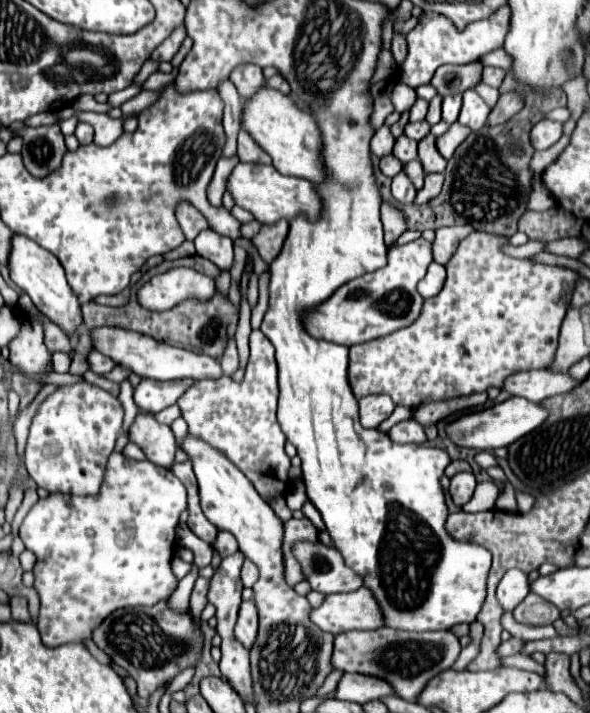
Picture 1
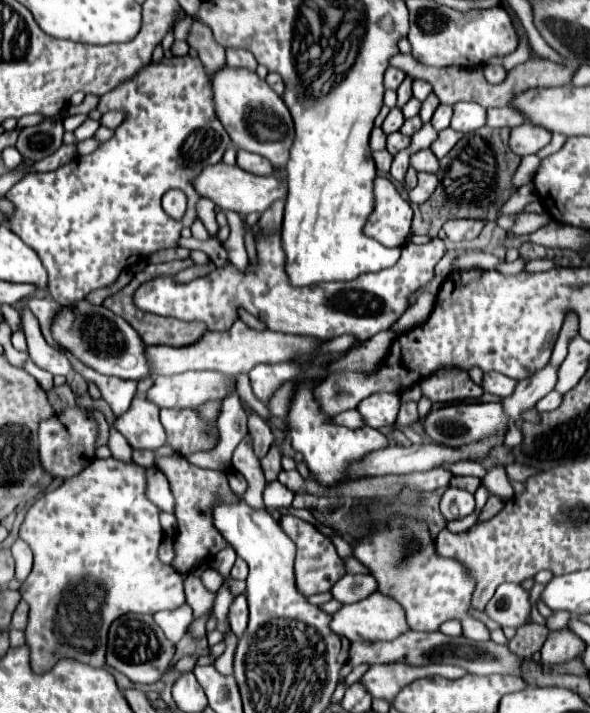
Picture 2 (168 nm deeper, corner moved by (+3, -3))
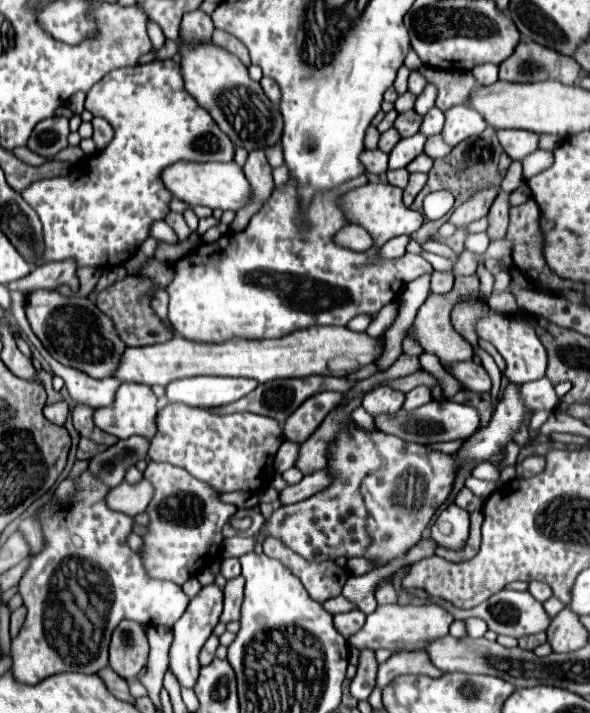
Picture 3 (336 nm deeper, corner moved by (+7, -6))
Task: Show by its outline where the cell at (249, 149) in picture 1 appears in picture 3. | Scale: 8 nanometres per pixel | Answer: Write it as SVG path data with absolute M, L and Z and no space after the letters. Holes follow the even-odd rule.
M264 150L250 152L246 164L244 164L244 174L250 180L250 188L254 188L254 200L242 208L242 212L236 212L234 222L230 224L230 232L238 232L246 228L248 220L264 206L264 202L270 198L274 190L274 180L272 180L272 168L264 156ZM234 226L234 230L232 230Z

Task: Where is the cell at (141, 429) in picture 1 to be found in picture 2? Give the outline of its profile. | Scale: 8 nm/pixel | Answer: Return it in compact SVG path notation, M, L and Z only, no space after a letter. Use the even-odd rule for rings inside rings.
M134 397L128 413L118 417L114 427L126 437L132 449L156 451L166 443L166 431L162 429L158 411L154 403Z

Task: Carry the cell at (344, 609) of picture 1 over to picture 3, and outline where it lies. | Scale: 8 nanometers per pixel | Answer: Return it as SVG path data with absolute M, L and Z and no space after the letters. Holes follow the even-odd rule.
M424 604L424 606L378 606L376 612L368 614L366 624L350 638L350 646L354 648L388 648L396 652L398 648L416 650L418 644L426 644L426 640L438 640L438 636L446 636L450 624L454 622L454 616L448 614L444 608L436 604Z

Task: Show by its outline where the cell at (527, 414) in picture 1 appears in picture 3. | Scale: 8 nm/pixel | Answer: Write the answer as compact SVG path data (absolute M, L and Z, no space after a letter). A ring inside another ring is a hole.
M430 402L418 410L406 412L402 408L394 414L374 416L376 430L394 434L406 442L418 442L418 444L436 444L436 442L448 442L448 440L458 440L458 438L470 438L474 430L478 428L478 422L480 422L480 416L472 406L464 406L456 402Z

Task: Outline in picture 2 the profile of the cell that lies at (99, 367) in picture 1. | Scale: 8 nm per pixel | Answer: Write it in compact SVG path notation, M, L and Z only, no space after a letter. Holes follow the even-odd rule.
M24 307L20 311L22 317L22 325L24 325L24 333L26 333L26 341L28 341L28 355L32 357L32 361L50 371L52 375L70 375L72 373L72 363L68 361L68 357L58 349L46 343L38 319L30 313L28 307Z

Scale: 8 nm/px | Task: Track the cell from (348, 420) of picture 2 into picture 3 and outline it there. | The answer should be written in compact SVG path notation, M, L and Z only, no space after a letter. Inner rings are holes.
M194 376L174 380L166 386L168 402L180 402L196 408L214 408L236 402L258 386L256 380L246 378L214 378Z

